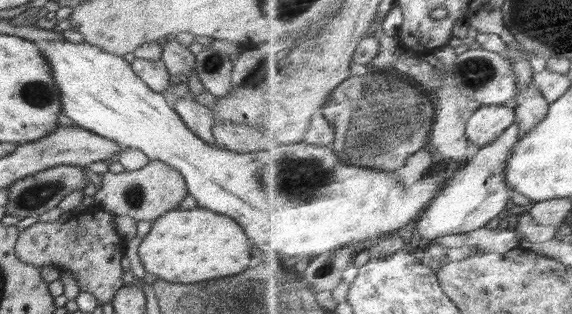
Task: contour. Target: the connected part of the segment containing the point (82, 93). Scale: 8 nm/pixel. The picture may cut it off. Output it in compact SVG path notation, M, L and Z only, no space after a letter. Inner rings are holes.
M52 39L42 48L43 56L51 65L52 77L58 86L62 113L76 126L91 133L112 140L120 148L139 149L146 153L149 160L158 160L176 169L184 178L187 193L192 195L198 207L208 211L232 217L246 233L252 245L264 253L286 253L290 257L308 255L315 258L346 245L364 246L367 240L378 239L381 235L402 230L416 215L420 215L428 203L438 197L440 189L454 181L458 171L452 177L444 173L448 160L440 159L442 172L430 171L429 175L413 185L406 187L400 182L400 176L394 172L370 170L370 168L350 167L338 163L338 155L332 148L322 145L298 143L280 145L276 149L264 149L252 153L236 153L201 141L184 125L170 105L168 94L153 92L131 68L123 56L106 53L97 45L72 43L68 40Z

